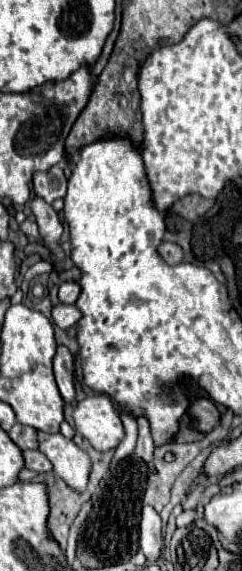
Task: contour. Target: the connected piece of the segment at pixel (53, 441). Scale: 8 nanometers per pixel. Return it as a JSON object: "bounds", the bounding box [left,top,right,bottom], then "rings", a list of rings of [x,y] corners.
{"bounds":[39,431,91,493],"rings":[[[39,431],[39,451],[47,455],[53,463],[55,473],[77,493],[87,489],[91,459],[79,449],[71,439],[65,439],[61,433],[43,433]]]}

